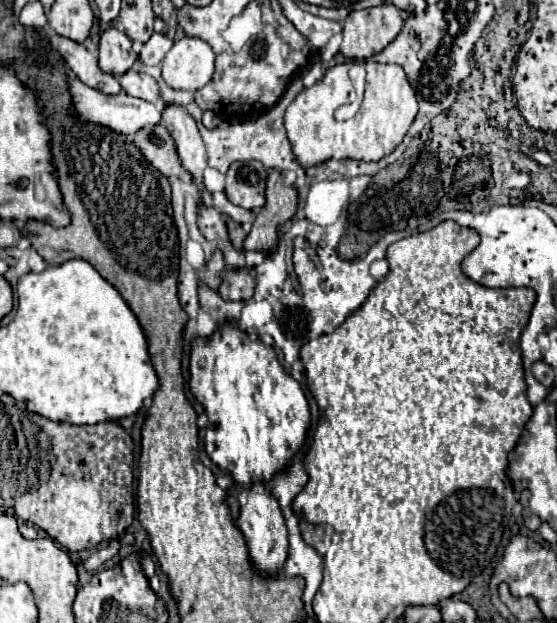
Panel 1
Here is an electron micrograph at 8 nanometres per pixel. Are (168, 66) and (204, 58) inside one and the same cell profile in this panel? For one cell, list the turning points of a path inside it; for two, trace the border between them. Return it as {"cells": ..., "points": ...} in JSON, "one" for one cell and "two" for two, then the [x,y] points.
{"cells":"one","points":[[179,73]]}

